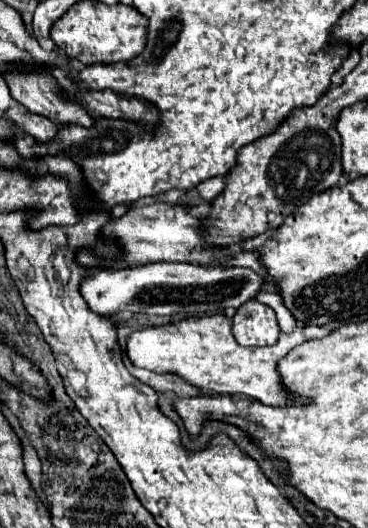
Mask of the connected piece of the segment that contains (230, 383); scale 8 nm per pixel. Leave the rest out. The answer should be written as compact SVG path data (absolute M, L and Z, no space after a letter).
M204 315L204 317L186 317L180 323L168 323L162 327L148 327L134 331L126 341L126 353L134 365L156 371L156 373L178 373L188 383L200 387L208 393L224 395L246 395L258 399L266 405L284 405L284 403L304 403L310 399L302 395L290 395L282 377L278 375L278 359L286 357L290 349L306 341L304 327L296 325L292 333L280 333L278 343L266 347L242 347L236 343L226 315Z

